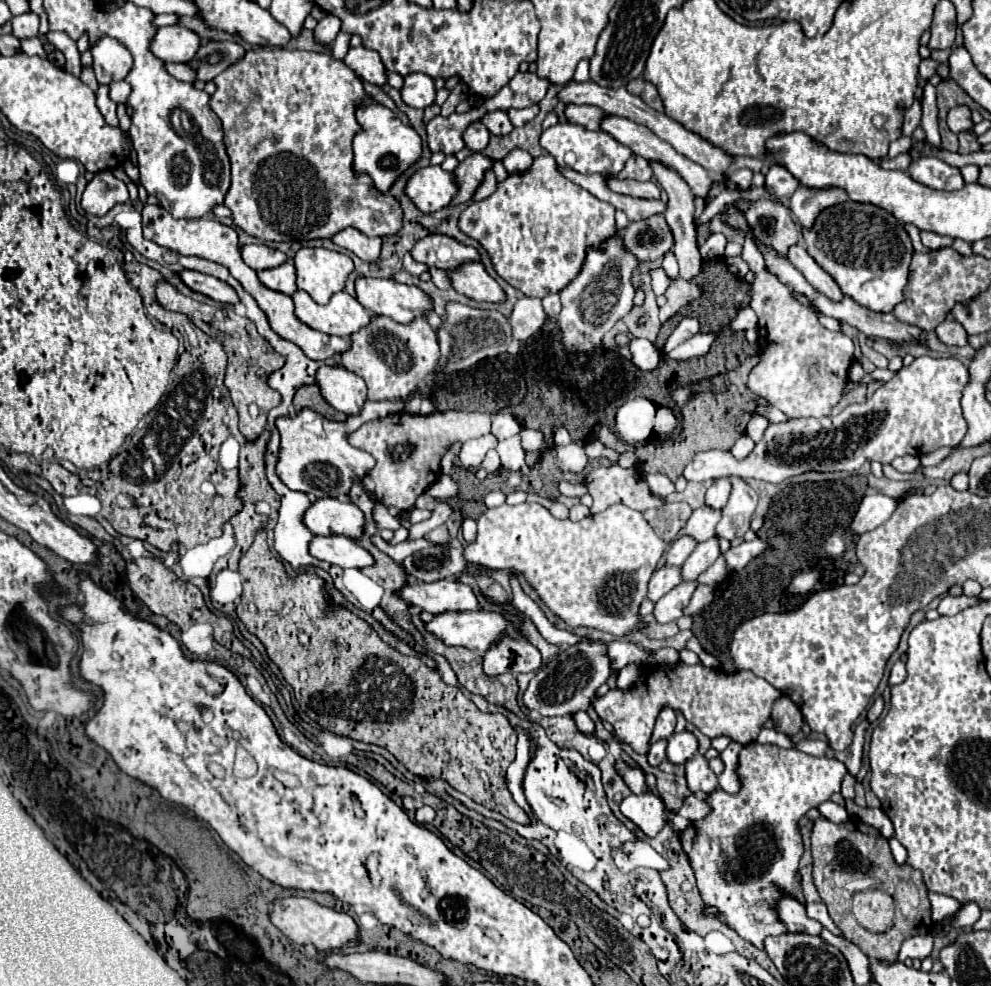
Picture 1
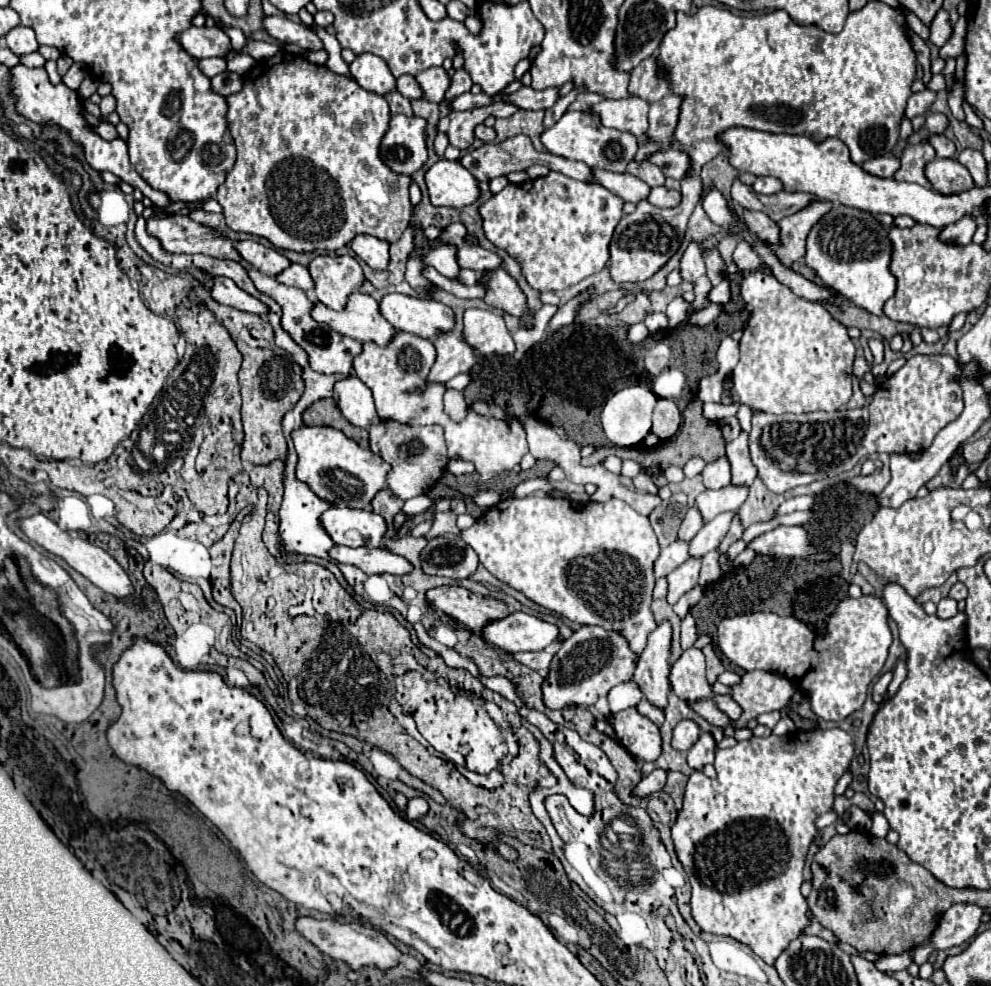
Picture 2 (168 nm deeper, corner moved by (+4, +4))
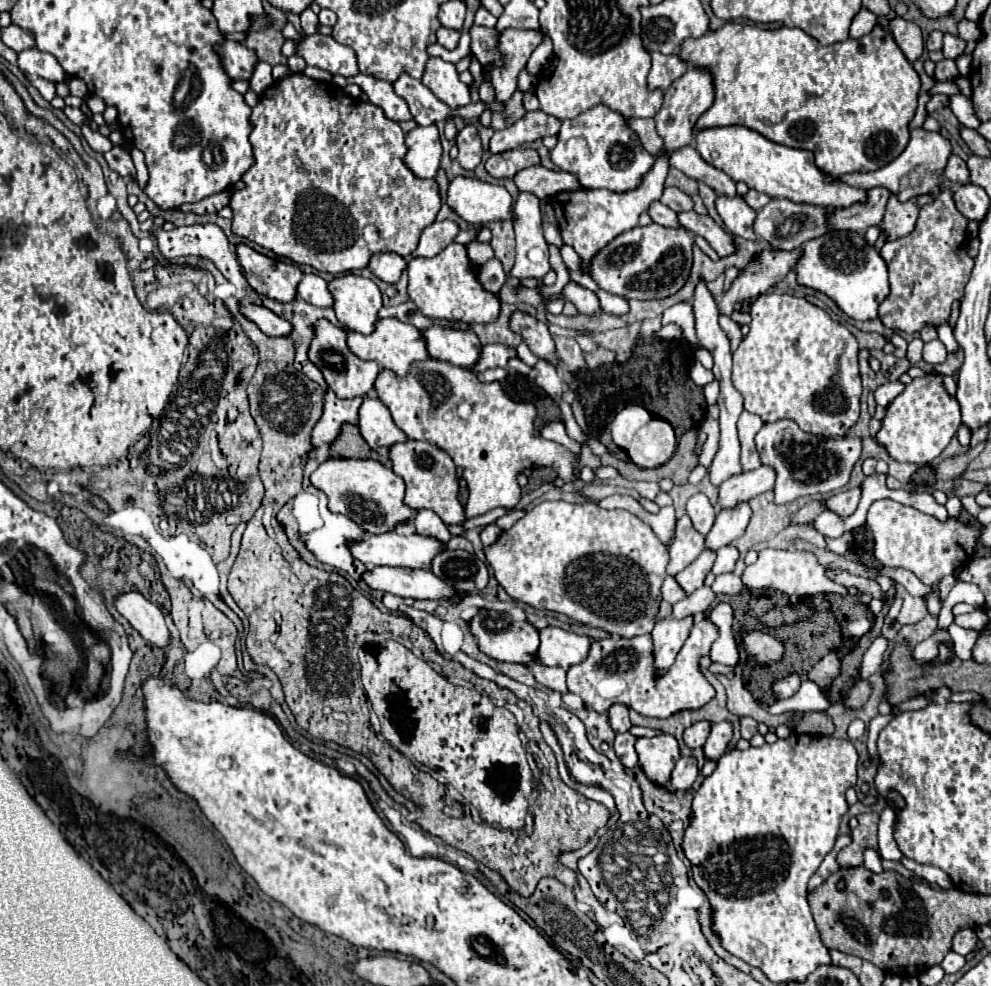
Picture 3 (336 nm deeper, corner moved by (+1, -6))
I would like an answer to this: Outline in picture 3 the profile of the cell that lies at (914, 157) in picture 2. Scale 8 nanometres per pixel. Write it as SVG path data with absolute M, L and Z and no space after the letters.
M893 194L887 202L887 212L885 212L879 228L887 234L889 240L901 238L901 236L913 232L913 226L915 226L921 206L925 206L933 200L935 200L935 194L921 194L921 196L909 198L907 202L901 202L897 198L897 194Z

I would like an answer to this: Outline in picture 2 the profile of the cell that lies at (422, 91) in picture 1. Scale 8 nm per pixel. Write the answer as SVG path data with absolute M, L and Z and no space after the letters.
M442 66L440 68L428 68L420 74L416 74L416 80L424 90L424 98L430 102L442 102L446 90L450 86L450 76Z

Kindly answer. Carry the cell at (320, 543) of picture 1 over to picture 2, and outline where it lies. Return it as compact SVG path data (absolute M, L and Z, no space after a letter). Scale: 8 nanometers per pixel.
M334 546L330 550L330 558L340 562L340 564L352 564L366 572L368 576L372 574L394 574L394 576L406 576L412 572L412 564L398 556L392 554L390 550L384 548L346 548L346 546Z

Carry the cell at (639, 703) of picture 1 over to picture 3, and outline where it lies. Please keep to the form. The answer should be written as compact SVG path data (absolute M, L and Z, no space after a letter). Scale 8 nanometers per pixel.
M669 734L653 738L637 738L635 750L639 754L639 766L655 784L667 784L669 774L679 758L677 740Z

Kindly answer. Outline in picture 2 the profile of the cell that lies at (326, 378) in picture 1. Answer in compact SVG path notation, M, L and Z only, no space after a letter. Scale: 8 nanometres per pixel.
M348 376L336 382L334 392L338 396L338 408L350 424L358 428L370 428L372 424L382 422L376 414L372 392L360 378Z

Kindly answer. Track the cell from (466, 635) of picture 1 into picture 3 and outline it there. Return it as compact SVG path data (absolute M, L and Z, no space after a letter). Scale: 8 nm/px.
M551 626L539 630L539 640L541 644L535 652L537 662L545 666L561 666L565 670L585 660L591 642L587 636L577 636L563 628L551 628Z

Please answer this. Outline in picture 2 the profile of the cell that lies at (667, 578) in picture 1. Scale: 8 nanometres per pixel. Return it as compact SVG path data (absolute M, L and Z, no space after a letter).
M674 540L672 544L668 544L666 548L662 548L660 558L654 564L654 574L656 578L668 576L674 568L678 568L680 564L684 564L688 558L688 542L684 540Z

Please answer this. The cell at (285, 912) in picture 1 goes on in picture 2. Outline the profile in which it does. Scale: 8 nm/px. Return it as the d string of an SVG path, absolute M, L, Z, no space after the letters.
M304 918L298 920L296 930L302 932L320 952L336 958L336 960L344 960L352 970L360 970L364 966L374 966L378 970L390 970L394 966L400 964L400 956L402 952L388 942L388 938L372 928L372 926L364 926L360 922L336 922L336 920L318 920L318 918Z

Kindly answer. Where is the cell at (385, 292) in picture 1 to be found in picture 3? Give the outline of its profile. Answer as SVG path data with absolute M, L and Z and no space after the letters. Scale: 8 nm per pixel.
M429 326L421 330L425 348L431 358L445 360L461 368L473 366L479 354L479 338L471 330L455 330L447 326Z

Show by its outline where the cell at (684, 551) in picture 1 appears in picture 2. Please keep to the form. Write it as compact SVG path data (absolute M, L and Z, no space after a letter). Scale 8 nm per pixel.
M694 506L688 508L686 518L684 518L682 526L680 526L678 538L680 540L692 540L696 536L696 532L702 528L702 524L704 524L704 520L702 520L702 514L698 512L698 508L694 508Z

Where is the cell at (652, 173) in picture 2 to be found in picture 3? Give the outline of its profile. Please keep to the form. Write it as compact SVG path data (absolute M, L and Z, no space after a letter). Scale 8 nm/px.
M667 186L667 188L663 190L663 194L661 194L661 202L667 204L667 206L669 206L671 210L675 210L675 212L691 210L691 208L693 208L691 198L689 198L685 192L681 192L679 188L673 188L673 186Z

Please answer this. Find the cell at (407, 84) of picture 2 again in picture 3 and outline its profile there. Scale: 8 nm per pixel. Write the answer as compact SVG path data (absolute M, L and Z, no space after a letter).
M403 74L397 82L393 82L395 92L407 102L411 116L417 124L421 126L431 126L435 122L443 122L449 118L463 118L463 120L473 120L483 114L483 110L491 112L503 112L505 104L503 102L471 102L467 106L459 108L449 108L441 100L433 96L429 88L425 88L419 80L411 78L409 74Z

